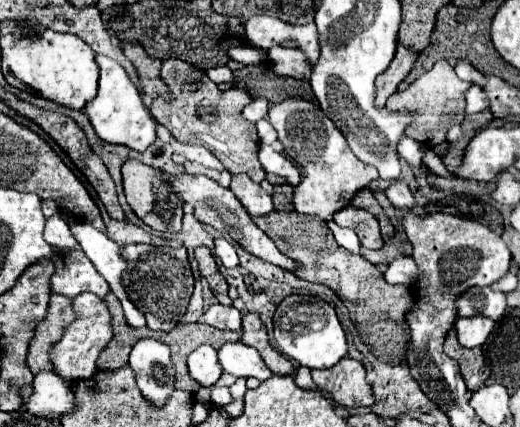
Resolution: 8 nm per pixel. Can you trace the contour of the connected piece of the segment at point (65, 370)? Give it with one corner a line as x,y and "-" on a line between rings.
79,294
73,298
73,314
75,320
69,322
69,326
63,330
63,336
59,342
55,342
49,350
49,358
53,364
53,370
67,380
83,380
95,374
97,370
97,358
101,356
103,348
113,338
113,326
111,326
111,314
107,310
107,304
103,298
95,294

